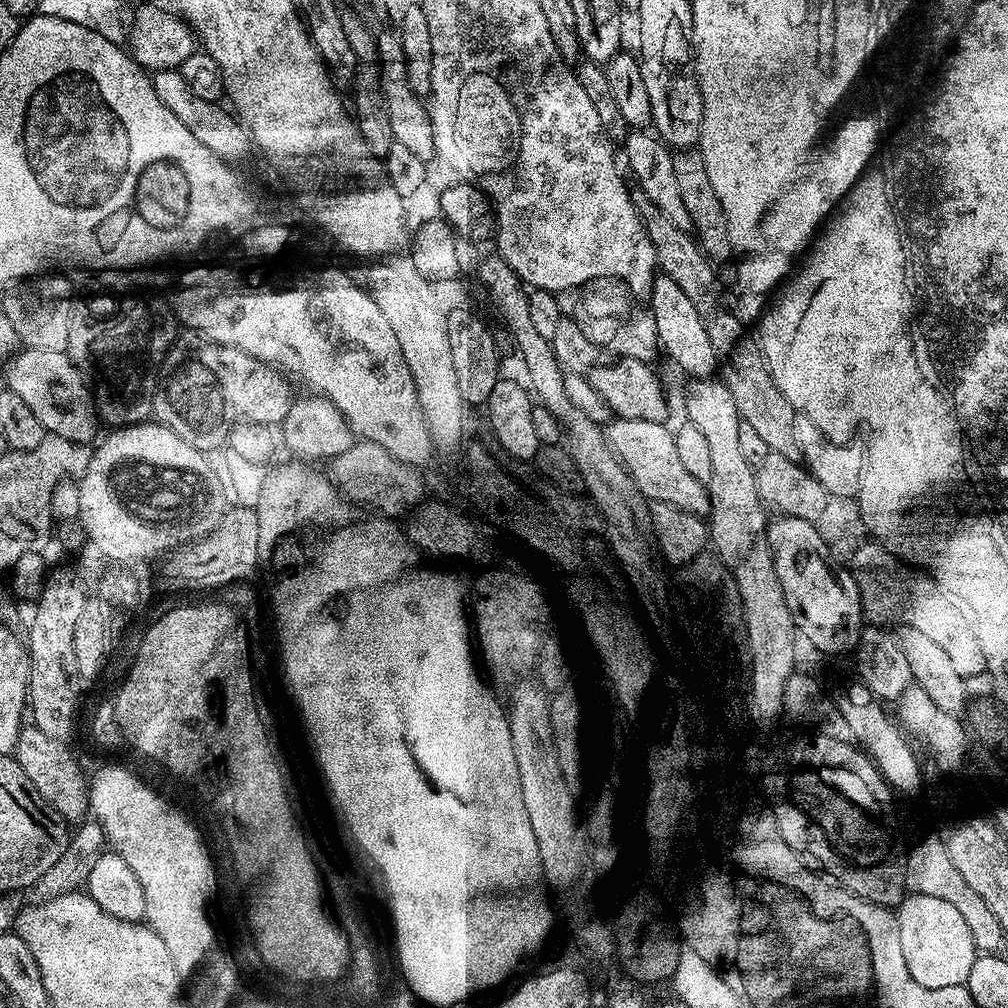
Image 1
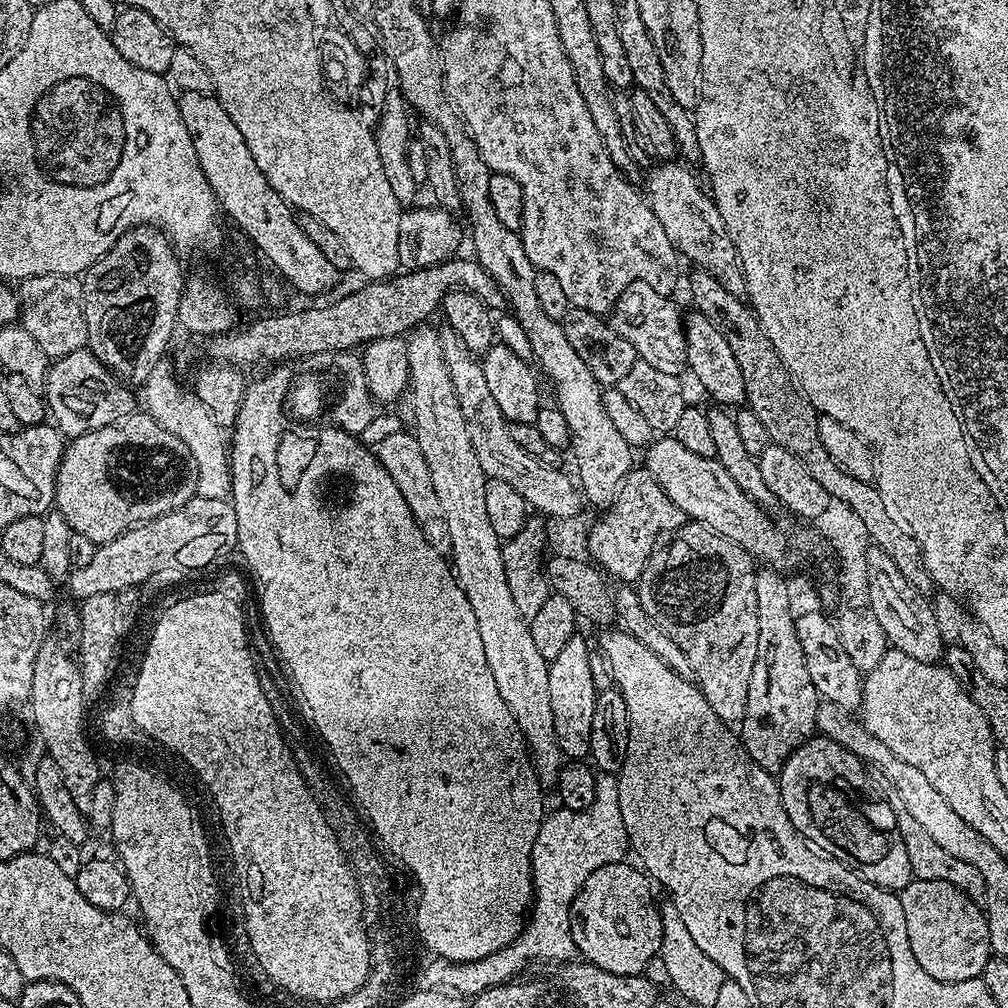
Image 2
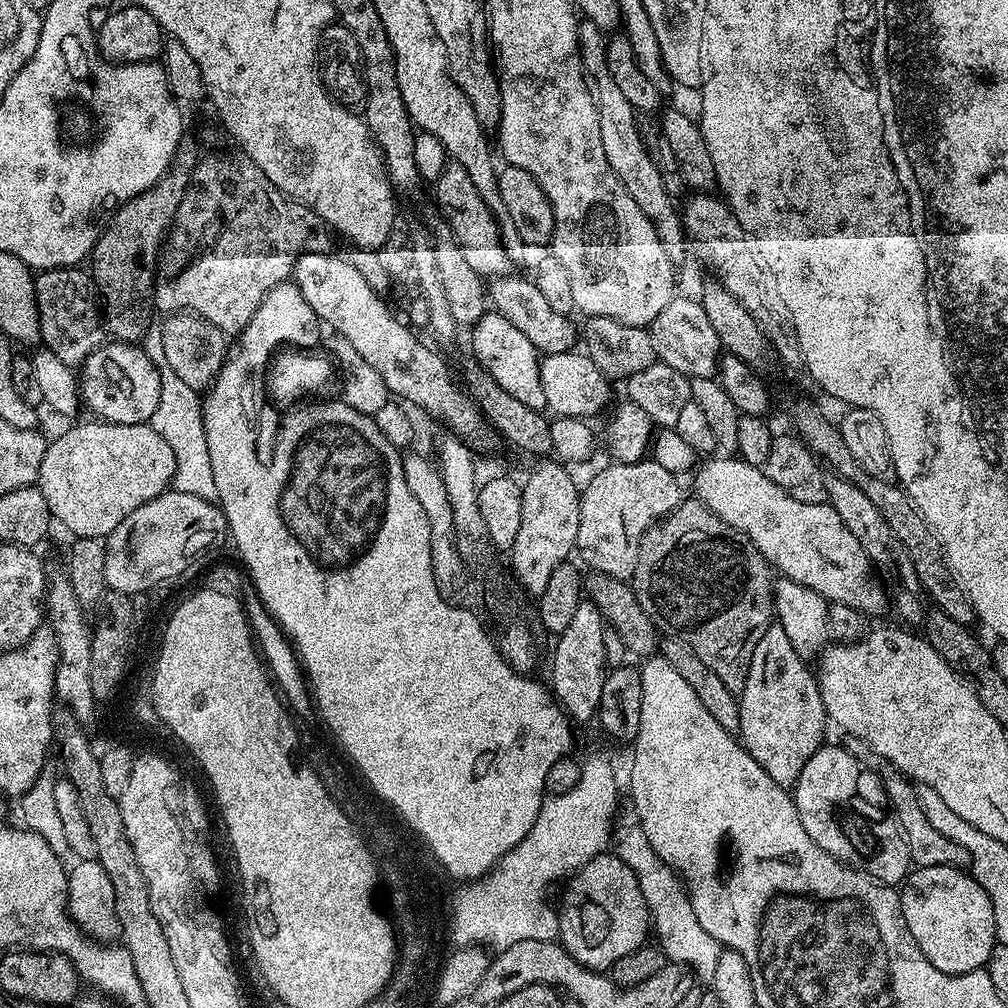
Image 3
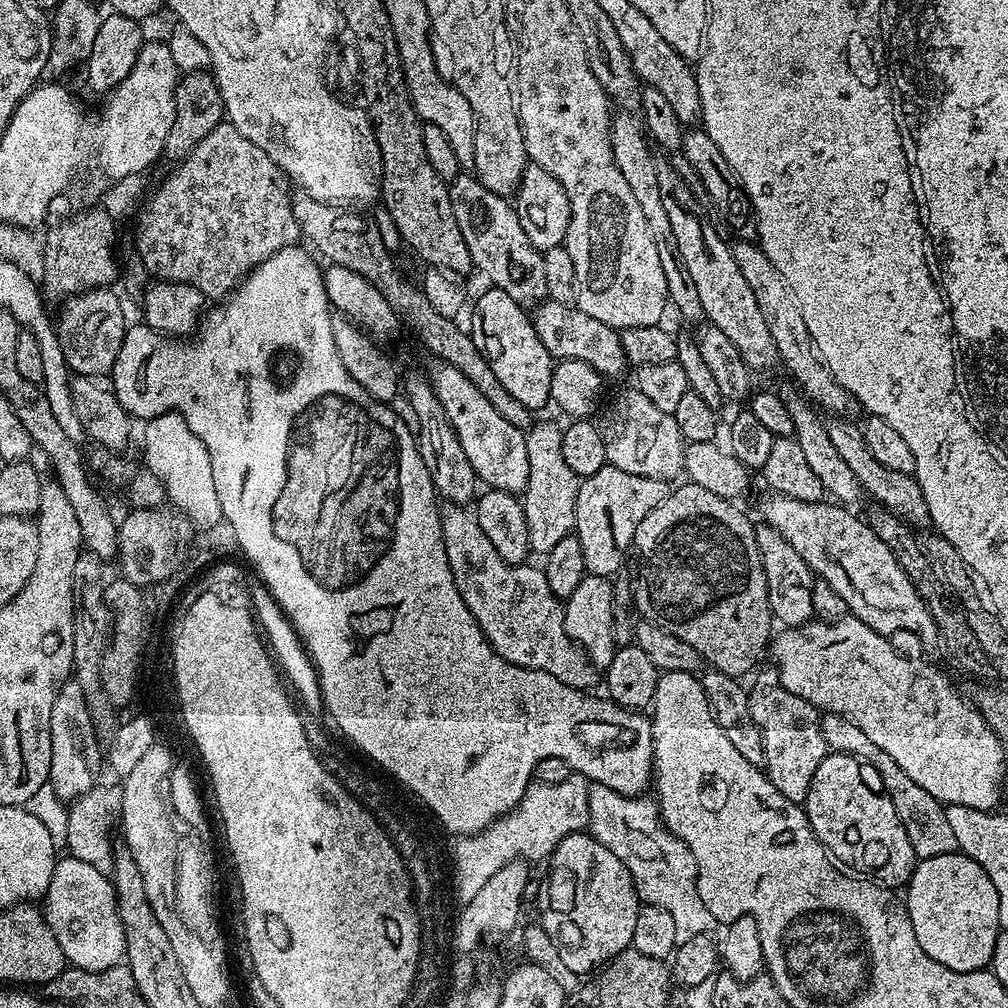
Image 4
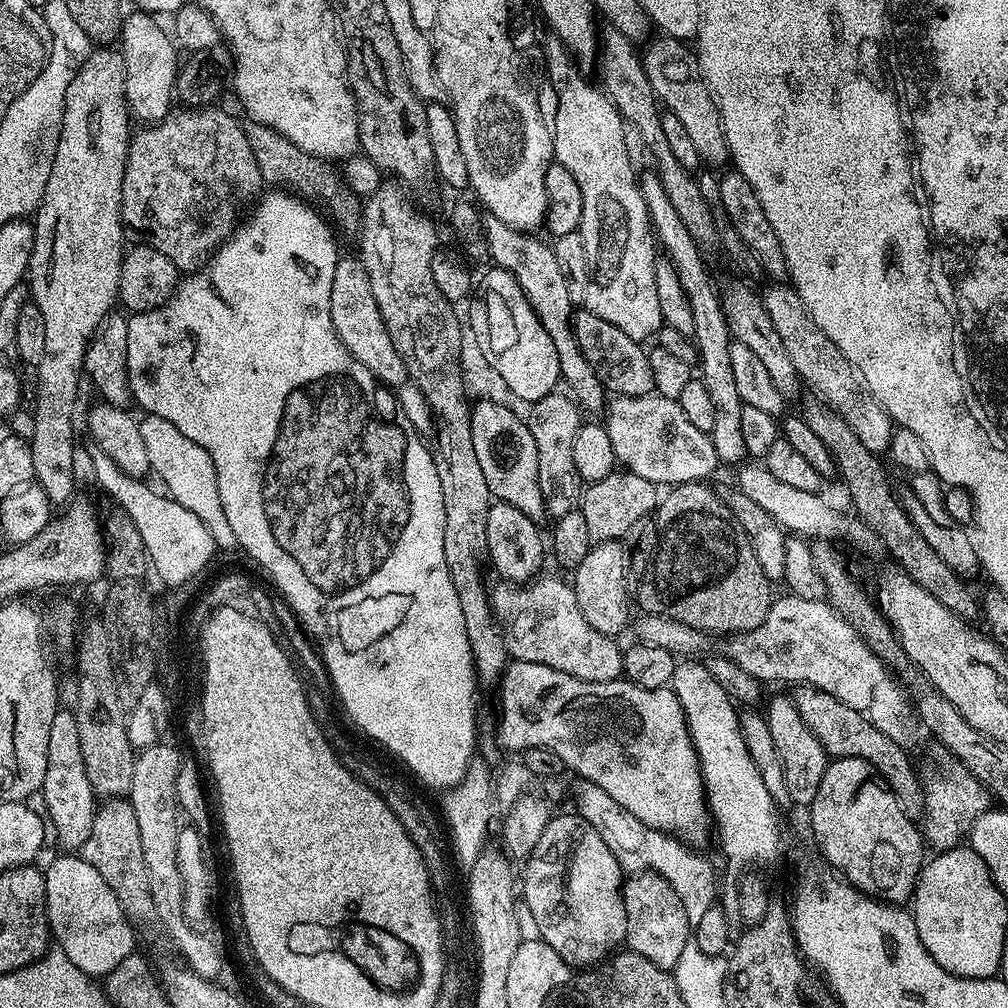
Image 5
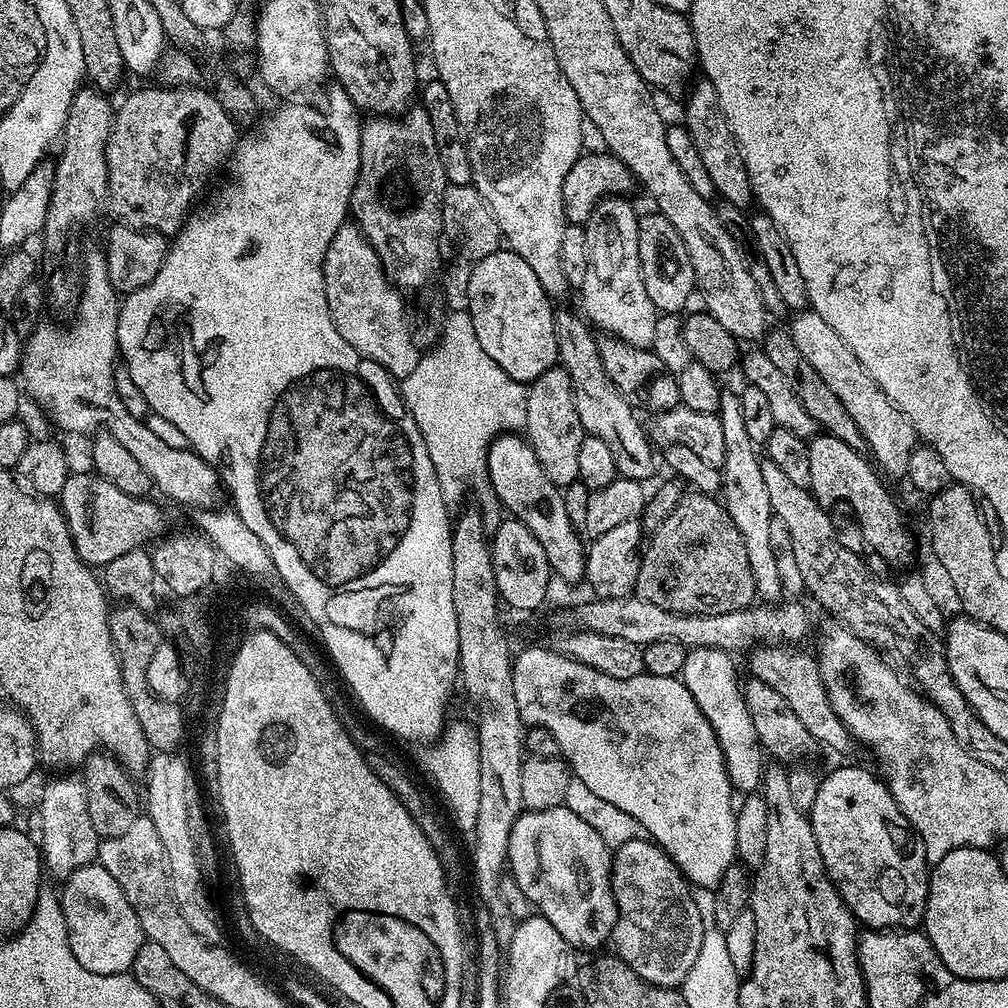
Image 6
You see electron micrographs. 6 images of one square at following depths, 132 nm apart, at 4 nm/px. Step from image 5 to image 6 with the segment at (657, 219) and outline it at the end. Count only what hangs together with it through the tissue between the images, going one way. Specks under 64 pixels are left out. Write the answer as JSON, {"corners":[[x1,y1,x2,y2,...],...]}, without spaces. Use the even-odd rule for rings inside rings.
{"corners":[[721,391,718,415,724,439,722,500,734,526,738,526,738,534,742,534,742,542,746,542,746,556,750,558,750,570,756,579,757,597,764,602,776,602,785,595,785,591,782,578,778,578,778,558,774,558,774,546,770,546,770,518,774,513,770,506,770,494,766,494,762,479,761,457,756,456,758,444,746,431,746,421,742,419,742,402,735,391]]}

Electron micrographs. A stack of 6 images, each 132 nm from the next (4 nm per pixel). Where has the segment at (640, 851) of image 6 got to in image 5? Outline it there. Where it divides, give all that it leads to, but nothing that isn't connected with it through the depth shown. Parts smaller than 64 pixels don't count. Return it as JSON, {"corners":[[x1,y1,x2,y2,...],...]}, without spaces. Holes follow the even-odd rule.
{"corners":[[637,872,629,875,623,881,622,887,626,906,627,947,660,968,675,969,678,958,685,956,690,948,690,925,678,894,670,886,670,882,666,882,666,878,662,878,657,872]]}

